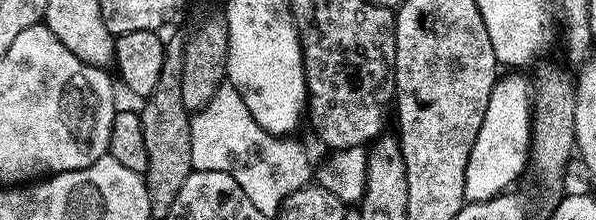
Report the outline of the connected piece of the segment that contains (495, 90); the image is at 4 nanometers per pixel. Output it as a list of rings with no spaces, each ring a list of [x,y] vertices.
[[[506,72],[501,75],[498,79],[498,83],[492,88],[492,96],[488,100],[488,108],[484,112],[484,124],[480,124],[480,132],[476,136],[476,144],[472,144],[472,156],[468,156],[468,172],[464,178],[464,190],[466,191],[466,202],[483,202],[488,200],[495,194],[501,194],[509,191],[510,186],[518,177],[523,173],[524,175],[528,170],[528,158],[527,155],[530,153],[530,131],[532,129],[532,86],[526,82],[522,82],[522,78],[518,72]]]

